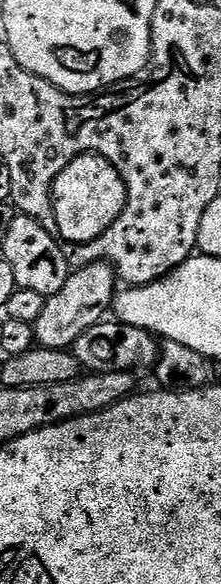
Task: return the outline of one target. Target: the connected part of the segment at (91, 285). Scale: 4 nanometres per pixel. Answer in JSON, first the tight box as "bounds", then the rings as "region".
{"bounds":[35,261,115,348],"region":[[[89,261],[86,264],[82,271],[74,270],[70,274],[59,293],[46,298],[43,313],[39,313],[35,327],[35,339],[40,346],[72,348],[76,339],[86,333],[87,329],[102,322],[112,308],[115,294],[115,272],[112,266],[104,261]]]}

